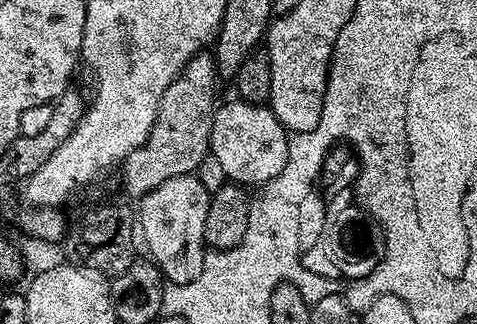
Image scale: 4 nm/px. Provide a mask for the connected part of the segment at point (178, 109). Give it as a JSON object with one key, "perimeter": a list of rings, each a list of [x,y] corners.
{"perimeter":[[[201,51],[188,60],[174,83],[166,87],[166,95],[162,95],[156,122],[146,143],[130,151],[130,155],[122,162],[124,189],[134,199],[141,199],[159,184],[175,176],[195,174],[204,157],[206,161],[212,143],[212,114],[217,104],[216,81],[218,77],[214,72],[213,54]]]}

